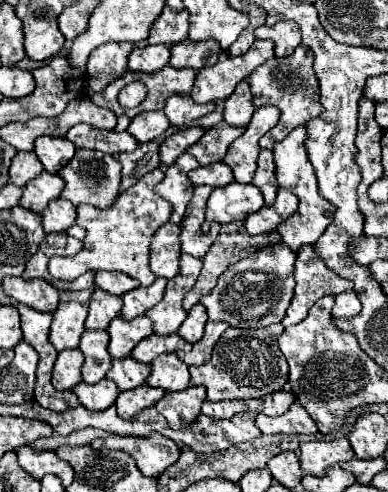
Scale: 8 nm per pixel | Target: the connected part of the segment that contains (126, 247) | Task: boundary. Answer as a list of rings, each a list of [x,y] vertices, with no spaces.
[[[154,169],[146,177],[140,177],[130,189],[120,193],[114,207],[100,211],[90,205],[78,205],[78,219],[76,223],[86,229],[84,249],[74,257],[52,257],[48,263],[48,271],[54,279],[62,281],[74,281],[80,275],[88,271],[120,271],[140,281],[142,287],[150,287],[156,279],[156,275],[150,271],[150,241],[152,235],[168,223],[170,219],[170,203],[160,199],[154,193],[154,187],[164,179],[162,169]]]

